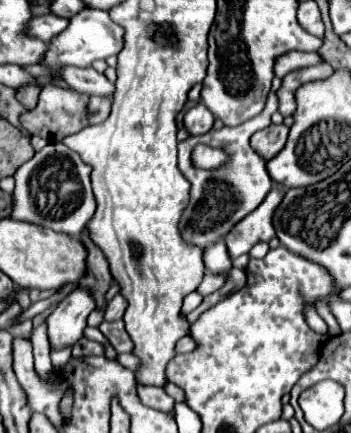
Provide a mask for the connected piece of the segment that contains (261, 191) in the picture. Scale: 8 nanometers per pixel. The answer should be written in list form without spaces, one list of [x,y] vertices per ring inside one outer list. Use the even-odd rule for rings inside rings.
[[[272,92],[268,96],[268,106],[256,118],[252,118],[240,126],[234,126],[234,128],[228,128],[228,126],[224,126],[222,130],[212,128],[210,132],[202,134],[202,136],[190,136],[188,140],[178,144],[178,168],[184,174],[184,178],[192,184],[192,198],[190,198],[188,210],[184,210],[184,218],[180,222],[184,240],[196,242],[196,246],[208,248],[214,242],[218,242],[220,238],[224,238],[224,234],[228,234],[228,230],[232,230],[232,226],[236,226],[248,212],[252,212],[254,208],[258,208],[262,204],[262,200],[266,198],[266,194],[272,188],[272,180],[266,170],[266,160],[260,158],[252,150],[250,136],[254,132],[270,126],[270,118],[276,110],[278,110],[278,96],[276,96],[276,92]],[[196,144],[208,144],[212,148],[220,148],[226,154],[230,154],[232,160],[228,162],[228,166],[224,166],[224,170],[216,170],[216,174],[206,172],[206,170],[196,170],[190,160],[190,154]]]

